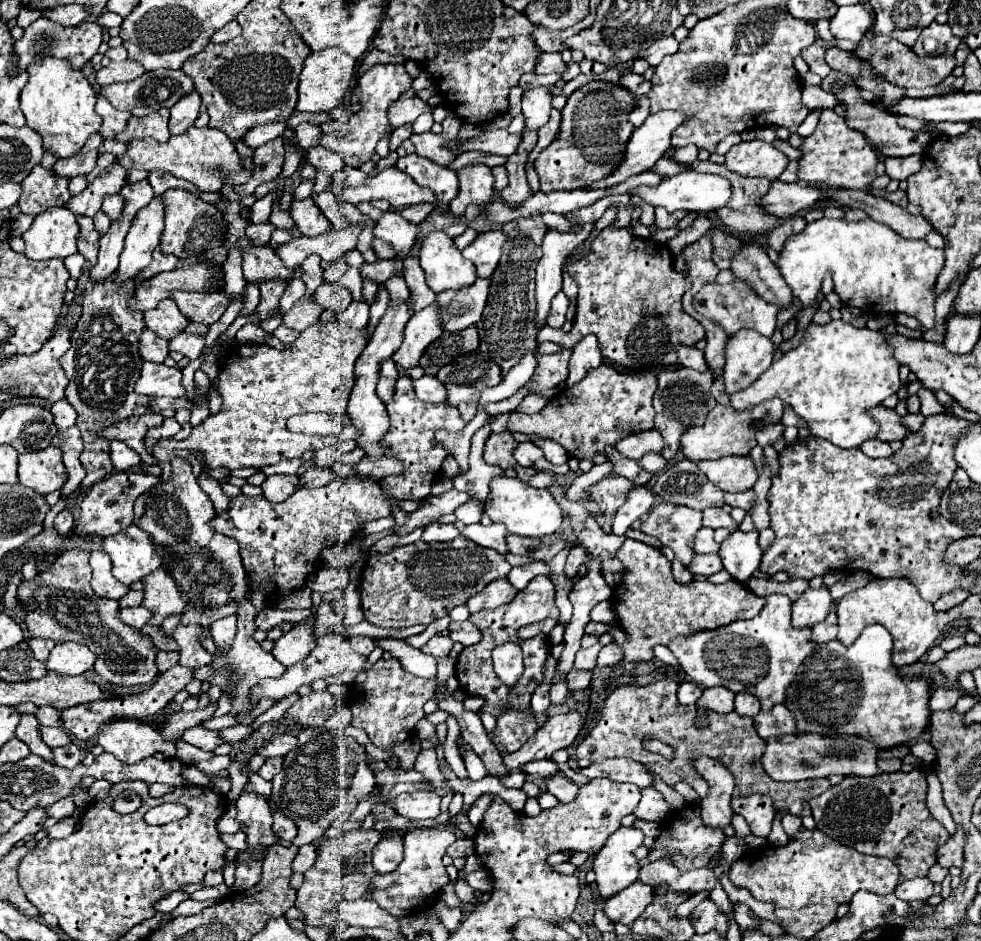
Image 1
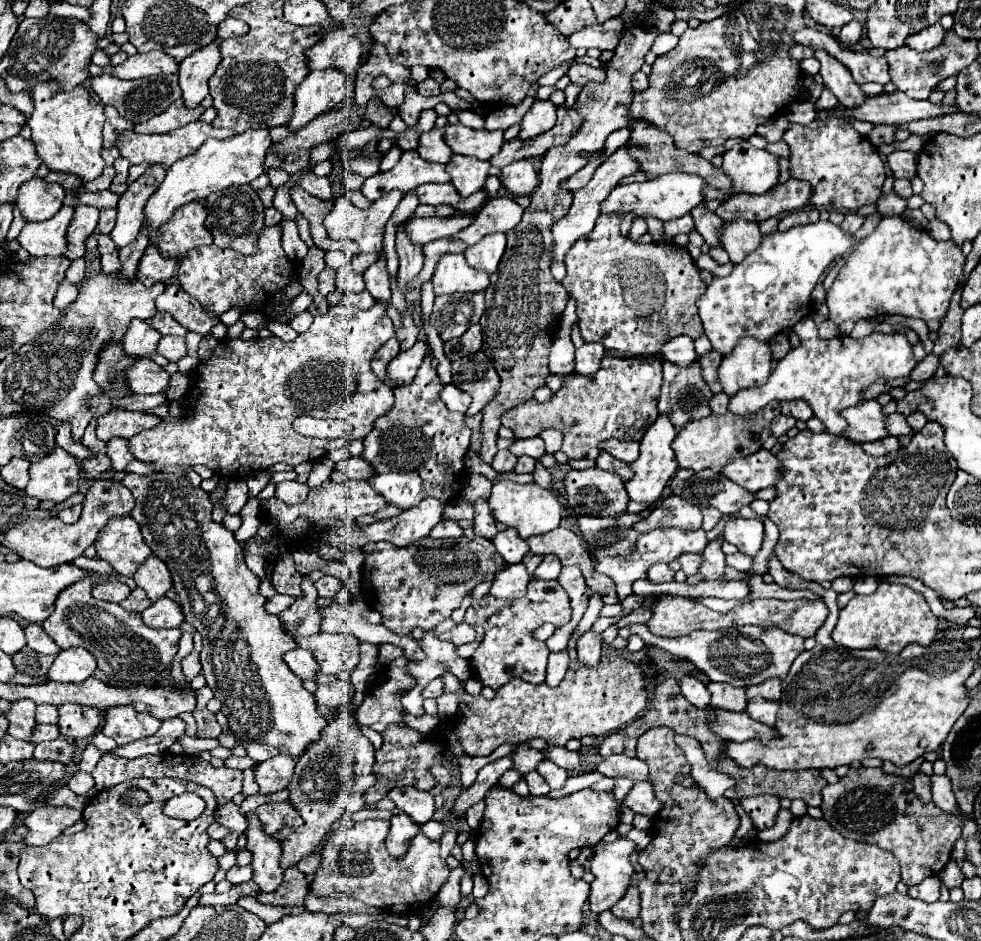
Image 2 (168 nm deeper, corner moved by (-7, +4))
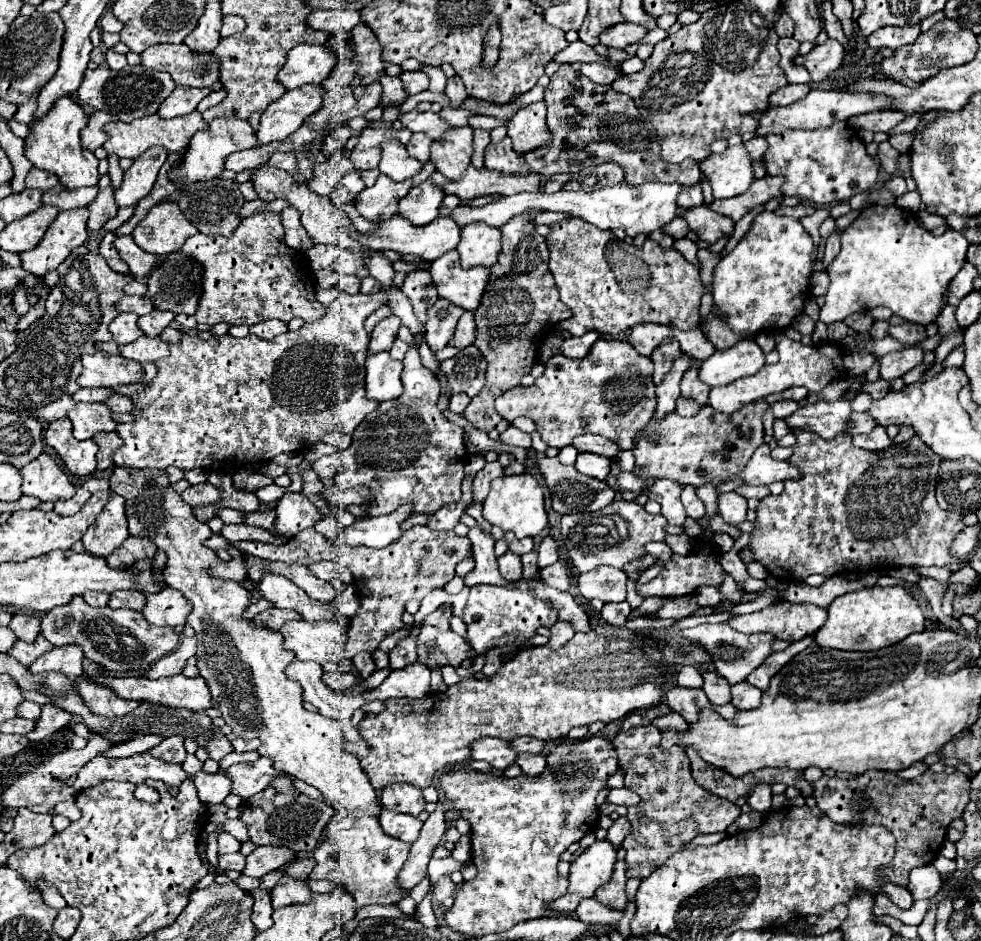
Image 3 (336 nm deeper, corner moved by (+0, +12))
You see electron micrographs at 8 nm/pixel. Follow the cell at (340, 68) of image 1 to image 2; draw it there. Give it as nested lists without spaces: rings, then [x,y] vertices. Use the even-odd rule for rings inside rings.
[[[339,68],[309,72],[295,90],[295,110],[287,126],[303,128],[315,116],[345,102],[349,94],[351,90],[347,86],[347,76]]]

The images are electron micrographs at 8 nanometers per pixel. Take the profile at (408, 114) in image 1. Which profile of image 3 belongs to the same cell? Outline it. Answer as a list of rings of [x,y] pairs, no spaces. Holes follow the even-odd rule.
[[[362,22],[356,24],[352,34],[354,34],[354,44],[358,48],[358,58],[356,58],[360,62],[358,76],[362,76],[364,84],[370,84],[374,80],[378,80],[382,74],[382,58],[380,58],[382,52],[380,52],[378,38]]]

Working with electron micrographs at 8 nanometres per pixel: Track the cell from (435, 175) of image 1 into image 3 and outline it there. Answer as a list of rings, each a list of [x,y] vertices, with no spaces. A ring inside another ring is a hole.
[[[386,140],[380,144],[382,158],[380,158],[380,172],[390,176],[392,180],[400,182],[412,178],[416,172],[422,170],[422,162],[408,156],[406,146],[400,140]]]

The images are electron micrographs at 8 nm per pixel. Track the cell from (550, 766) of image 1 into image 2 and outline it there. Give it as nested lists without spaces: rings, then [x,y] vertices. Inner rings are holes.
[[[519,746],[513,754],[511,754],[511,758],[513,758],[513,768],[517,770],[517,772],[521,772],[523,776],[527,774],[527,772],[533,772],[533,770],[537,770],[537,764],[541,762],[541,760],[545,760],[545,756],[539,752],[539,750],[533,750],[533,748],[527,748],[527,746]]]

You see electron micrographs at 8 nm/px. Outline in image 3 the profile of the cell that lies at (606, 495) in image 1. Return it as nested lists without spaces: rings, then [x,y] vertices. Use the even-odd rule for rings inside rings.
[[[540,458],[536,462],[540,474],[546,480],[546,486],[550,490],[550,498],[552,498],[552,508],[558,514],[578,514],[578,512],[596,512],[602,510],[604,506],[608,506],[614,500],[614,492],[608,488],[606,482],[590,478],[580,474],[574,466],[562,466],[558,462],[558,458]]]

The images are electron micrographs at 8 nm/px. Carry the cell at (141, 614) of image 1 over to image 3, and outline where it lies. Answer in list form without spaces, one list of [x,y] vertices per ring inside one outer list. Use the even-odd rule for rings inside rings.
[[[164,588],[158,594],[146,596],[144,616],[150,624],[156,626],[184,626],[188,614],[192,612],[192,604],[176,590]]]

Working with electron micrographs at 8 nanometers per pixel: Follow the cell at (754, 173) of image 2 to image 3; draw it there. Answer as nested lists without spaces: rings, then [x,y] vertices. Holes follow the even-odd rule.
[[[728,146],[722,154],[712,154],[700,164],[702,176],[710,182],[716,200],[744,194],[754,182],[752,160],[748,158],[746,146]]]

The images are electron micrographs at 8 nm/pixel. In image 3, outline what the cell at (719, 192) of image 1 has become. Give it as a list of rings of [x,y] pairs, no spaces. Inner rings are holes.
[[[648,182],[642,186],[630,186],[630,184],[616,184],[612,188],[602,188],[594,192],[556,192],[556,194],[546,194],[546,192],[522,192],[514,194],[508,198],[496,198],[490,204],[482,208],[468,208],[468,206],[458,206],[452,212],[454,222],[460,226],[466,226],[470,222],[480,222],[484,220],[488,226],[502,228],[510,218],[520,216],[528,210],[548,210],[548,212],[570,212],[572,218],[582,218],[602,230],[624,230],[628,238],[636,238],[638,234],[650,236],[654,230],[660,230],[666,226],[670,220],[676,216],[676,198],[680,194],[682,186],[680,184],[662,184],[662,182]]]

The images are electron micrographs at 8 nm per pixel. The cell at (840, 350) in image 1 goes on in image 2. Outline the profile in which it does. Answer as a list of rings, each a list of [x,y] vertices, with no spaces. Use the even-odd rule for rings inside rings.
[[[803,318],[793,326],[793,332],[801,338],[801,344],[791,348],[787,352],[787,356],[783,356],[777,362],[777,368],[771,372],[767,384],[759,386],[759,388],[751,388],[751,390],[741,390],[735,396],[731,396],[729,400],[729,410],[741,416],[753,414],[761,408],[765,408],[769,402],[773,400],[805,400],[813,414],[825,424],[825,432],[833,434],[833,436],[843,436],[845,428],[849,428],[849,424],[845,424],[845,418],[841,416],[841,410],[845,410],[847,406],[855,406],[859,404],[863,398],[861,394],[875,382],[887,382],[893,378],[901,378],[901,376],[909,376],[909,372],[915,368],[915,358],[911,352],[911,346],[905,338],[905,334],[881,334],[881,332],[873,332],[865,338],[851,338],[851,336],[839,336],[839,338],[831,338],[831,340],[823,340],[817,332],[817,324],[813,322],[813,318]]]

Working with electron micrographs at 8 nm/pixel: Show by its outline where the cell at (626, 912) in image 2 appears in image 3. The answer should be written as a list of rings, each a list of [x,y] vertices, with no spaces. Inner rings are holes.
[[[616,862],[614,864],[614,872],[612,872],[612,878],[602,886],[598,888],[598,892],[594,894],[604,906],[608,908],[614,908],[614,910],[624,910],[628,898],[626,898],[626,892],[624,892],[624,886],[626,886],[626,862]]]

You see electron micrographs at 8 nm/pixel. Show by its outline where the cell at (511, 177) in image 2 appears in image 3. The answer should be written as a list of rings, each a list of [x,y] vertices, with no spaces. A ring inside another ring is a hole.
[[[504,138],[498,144],[488,144],[486,152],[484,152],[484,166],[488,170],[498,170],[502,174],[518,174],[524,170],[524,158],[516,156],[516,152],[512,150],[512,140]]]

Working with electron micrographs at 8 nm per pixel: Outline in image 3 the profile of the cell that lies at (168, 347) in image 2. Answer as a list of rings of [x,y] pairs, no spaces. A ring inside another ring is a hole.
[[[142,336],[126,346],[118,346],[120,356],[128,358],[128,360],[136,360],[136,362],[156,362],[160,358],[168,356],[168,342],[162,342],[158,336],[156,338],[148,338]]]

